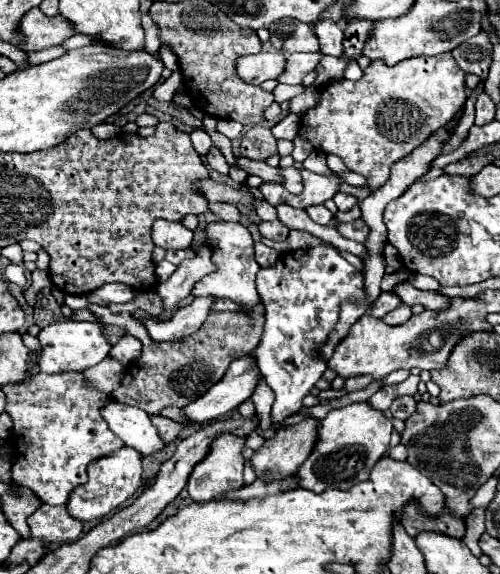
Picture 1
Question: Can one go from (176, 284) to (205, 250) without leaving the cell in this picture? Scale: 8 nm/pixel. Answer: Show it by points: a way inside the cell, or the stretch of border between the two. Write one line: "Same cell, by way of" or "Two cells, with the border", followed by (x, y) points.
Same cell, by way of (181, 277), (203, 263)

